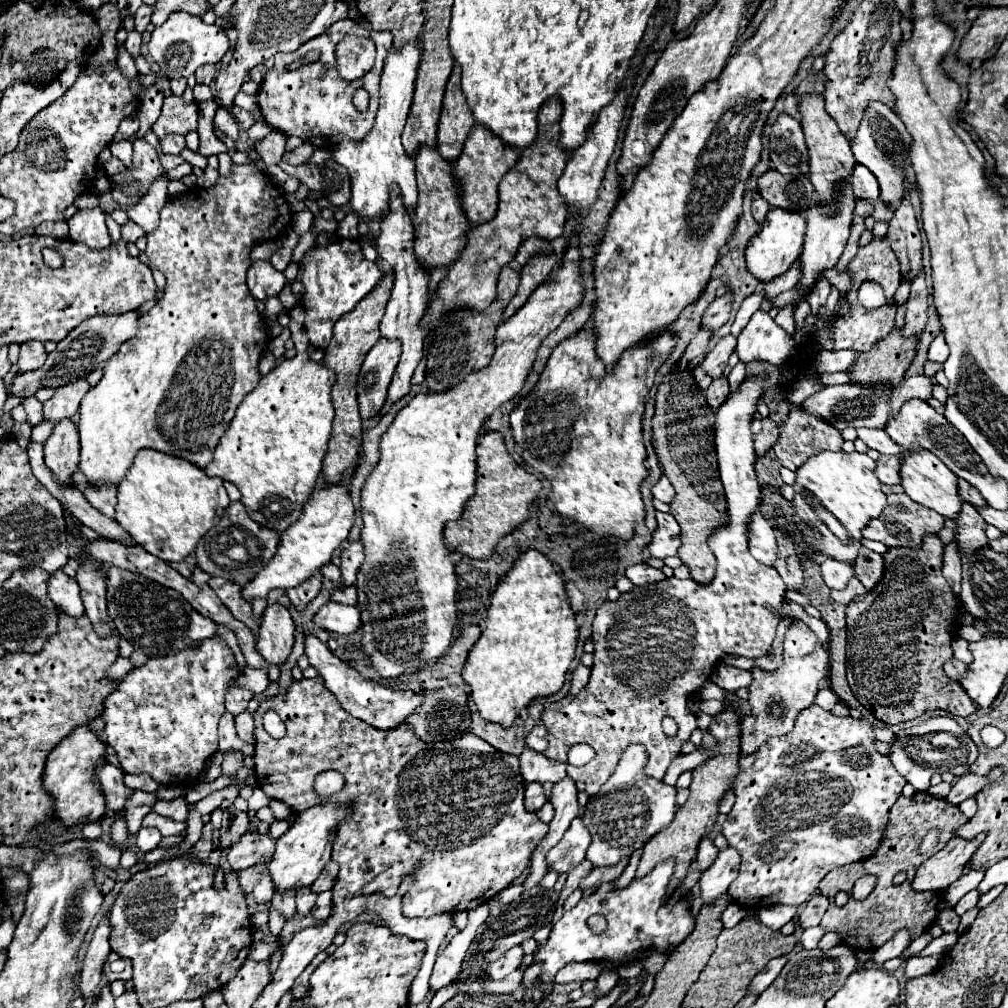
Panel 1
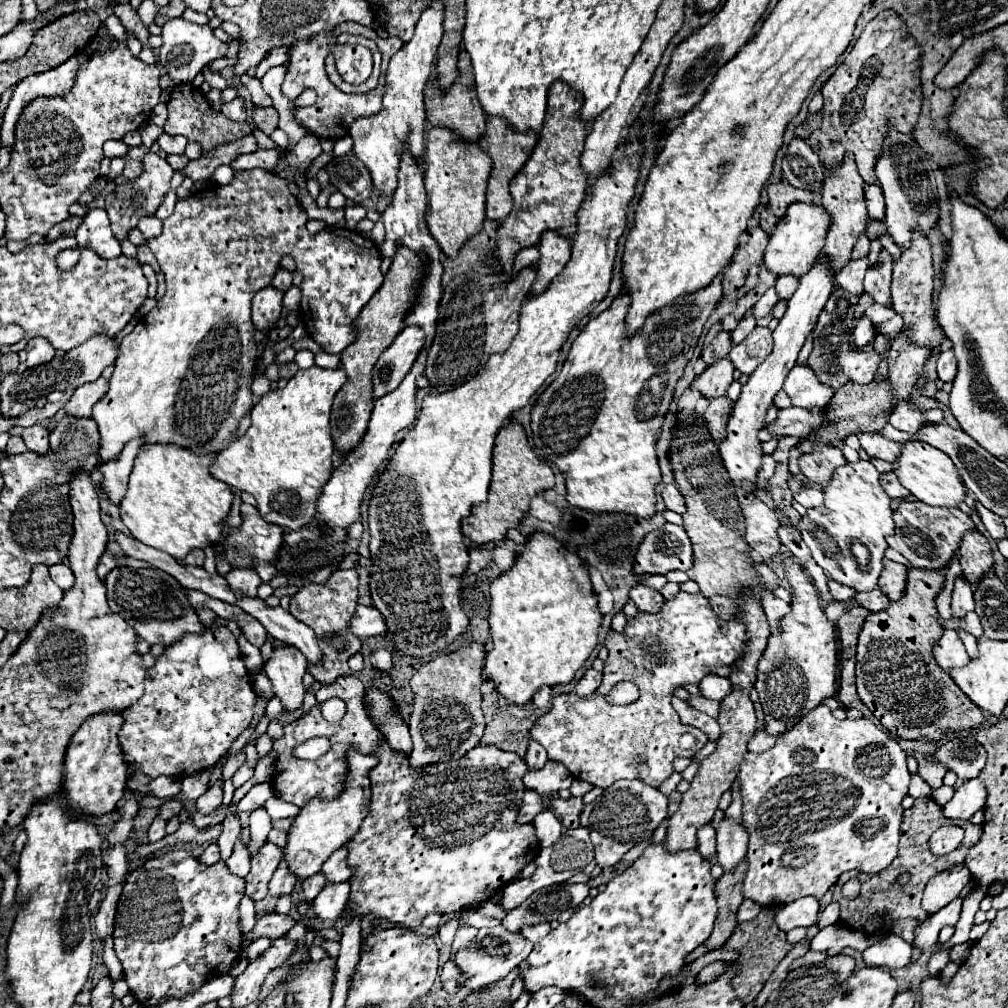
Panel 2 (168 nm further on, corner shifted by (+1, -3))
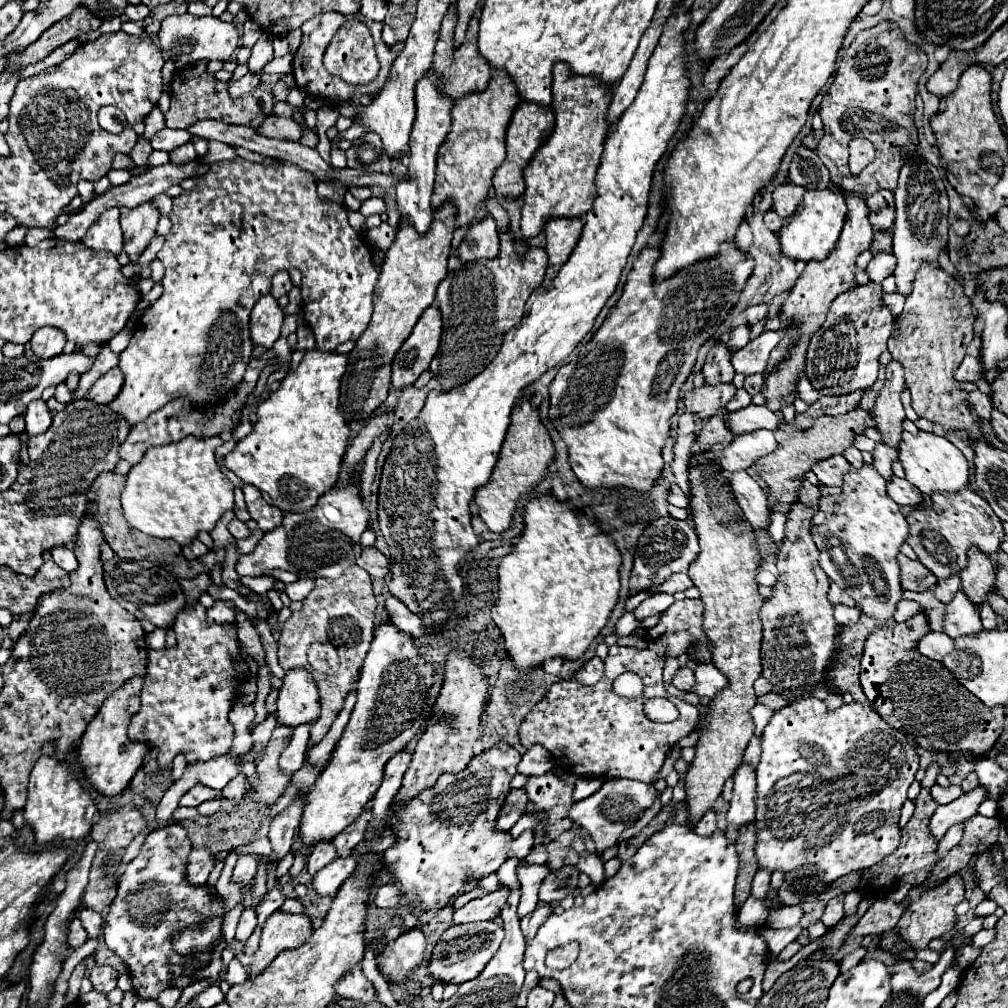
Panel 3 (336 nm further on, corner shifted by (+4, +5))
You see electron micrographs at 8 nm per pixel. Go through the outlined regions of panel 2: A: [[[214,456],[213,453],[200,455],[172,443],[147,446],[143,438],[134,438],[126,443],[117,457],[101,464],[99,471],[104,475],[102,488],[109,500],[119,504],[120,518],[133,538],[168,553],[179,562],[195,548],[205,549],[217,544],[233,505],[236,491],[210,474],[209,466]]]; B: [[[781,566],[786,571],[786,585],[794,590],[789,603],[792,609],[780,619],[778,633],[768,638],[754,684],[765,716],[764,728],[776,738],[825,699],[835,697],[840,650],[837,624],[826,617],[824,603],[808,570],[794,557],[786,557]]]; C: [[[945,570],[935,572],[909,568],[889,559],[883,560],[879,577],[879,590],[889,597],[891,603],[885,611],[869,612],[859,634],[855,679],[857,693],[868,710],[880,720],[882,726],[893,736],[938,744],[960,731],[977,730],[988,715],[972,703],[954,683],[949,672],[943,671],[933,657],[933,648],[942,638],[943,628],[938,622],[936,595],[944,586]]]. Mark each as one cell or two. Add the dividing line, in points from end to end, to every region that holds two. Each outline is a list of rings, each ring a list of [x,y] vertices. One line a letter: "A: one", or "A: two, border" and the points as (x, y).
A: two, border (144, 445), (134, 459), (126, 490), (119, 504)
B: one
C: two, border (909, 568), (906, 573), (907, 578), (903, 595), (891, 601)

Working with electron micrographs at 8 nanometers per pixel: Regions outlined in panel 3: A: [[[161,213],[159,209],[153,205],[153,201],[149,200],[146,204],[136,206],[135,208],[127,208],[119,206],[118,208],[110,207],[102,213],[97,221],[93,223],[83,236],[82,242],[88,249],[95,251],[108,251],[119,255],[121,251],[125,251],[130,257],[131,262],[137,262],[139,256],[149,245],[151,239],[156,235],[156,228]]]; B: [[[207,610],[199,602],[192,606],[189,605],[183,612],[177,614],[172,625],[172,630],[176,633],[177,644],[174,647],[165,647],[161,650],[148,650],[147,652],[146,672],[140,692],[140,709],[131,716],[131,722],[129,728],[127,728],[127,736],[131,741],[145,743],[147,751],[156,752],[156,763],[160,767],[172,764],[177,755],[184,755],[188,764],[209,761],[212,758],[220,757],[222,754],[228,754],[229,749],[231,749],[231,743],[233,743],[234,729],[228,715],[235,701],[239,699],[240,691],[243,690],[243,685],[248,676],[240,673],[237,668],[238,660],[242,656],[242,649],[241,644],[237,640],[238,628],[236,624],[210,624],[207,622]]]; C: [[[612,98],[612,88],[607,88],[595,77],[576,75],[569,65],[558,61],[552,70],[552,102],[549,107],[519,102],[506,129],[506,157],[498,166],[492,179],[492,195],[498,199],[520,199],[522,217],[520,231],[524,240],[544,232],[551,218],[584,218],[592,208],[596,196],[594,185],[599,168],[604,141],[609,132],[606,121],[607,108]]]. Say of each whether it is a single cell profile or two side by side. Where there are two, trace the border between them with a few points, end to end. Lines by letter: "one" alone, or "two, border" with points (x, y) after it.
A: two, border (118, 208), (120, 229), (123, 250)
B: one
C: two, border (550, 106), (553, 115), (552, 130), (522, 170), (524, 190), (521, 199)

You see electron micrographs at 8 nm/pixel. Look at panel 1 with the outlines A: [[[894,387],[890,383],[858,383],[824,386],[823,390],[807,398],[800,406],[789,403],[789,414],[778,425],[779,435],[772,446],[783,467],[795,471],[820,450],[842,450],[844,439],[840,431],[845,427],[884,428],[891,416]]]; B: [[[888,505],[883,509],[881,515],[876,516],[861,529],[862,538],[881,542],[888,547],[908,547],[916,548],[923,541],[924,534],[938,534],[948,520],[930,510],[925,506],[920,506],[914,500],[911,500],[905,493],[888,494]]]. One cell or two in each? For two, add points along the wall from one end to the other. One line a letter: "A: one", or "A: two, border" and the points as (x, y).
A: two, border (800, 406), (818, 417), (826, 419), (840, 430)
B: one

